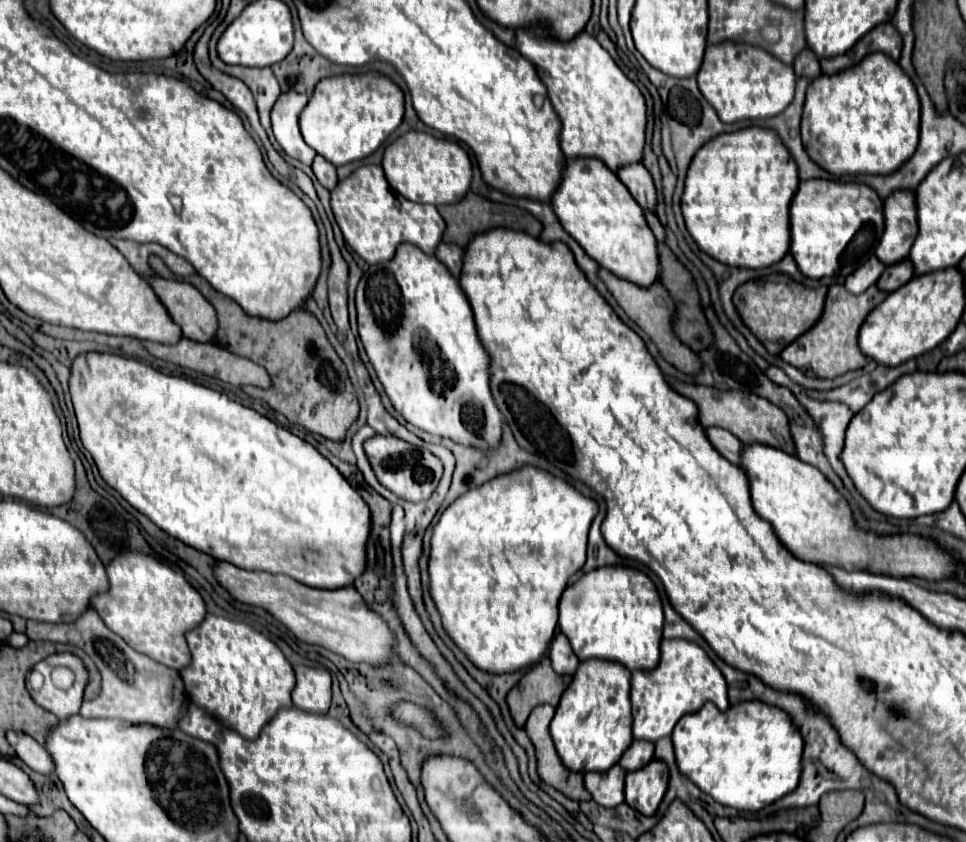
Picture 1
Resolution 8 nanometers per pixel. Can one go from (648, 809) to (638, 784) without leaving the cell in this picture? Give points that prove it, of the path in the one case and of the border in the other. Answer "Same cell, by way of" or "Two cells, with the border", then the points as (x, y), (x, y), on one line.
Same cell, by way of (646, 807), (644, 796)

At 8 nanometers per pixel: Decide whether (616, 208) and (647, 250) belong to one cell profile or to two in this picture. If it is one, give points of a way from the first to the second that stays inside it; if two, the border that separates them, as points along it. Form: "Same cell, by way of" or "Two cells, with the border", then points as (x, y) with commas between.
Same cell, by way of (629, 239)

